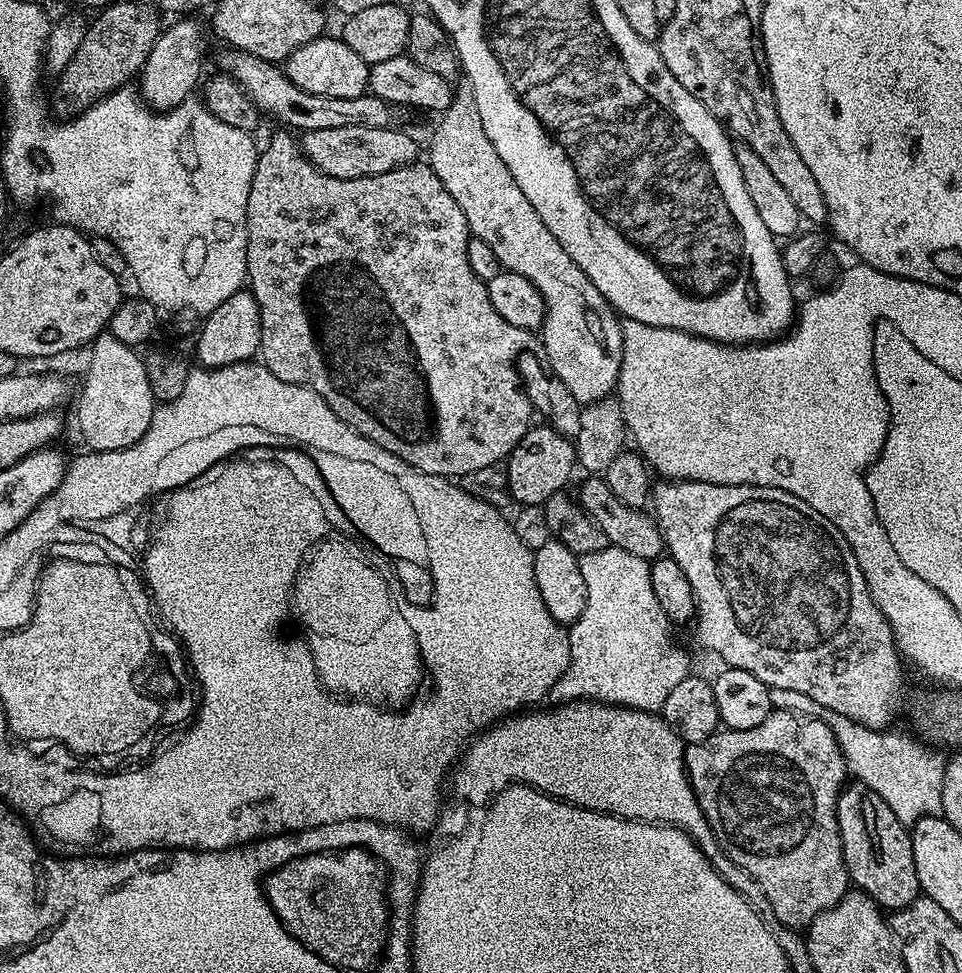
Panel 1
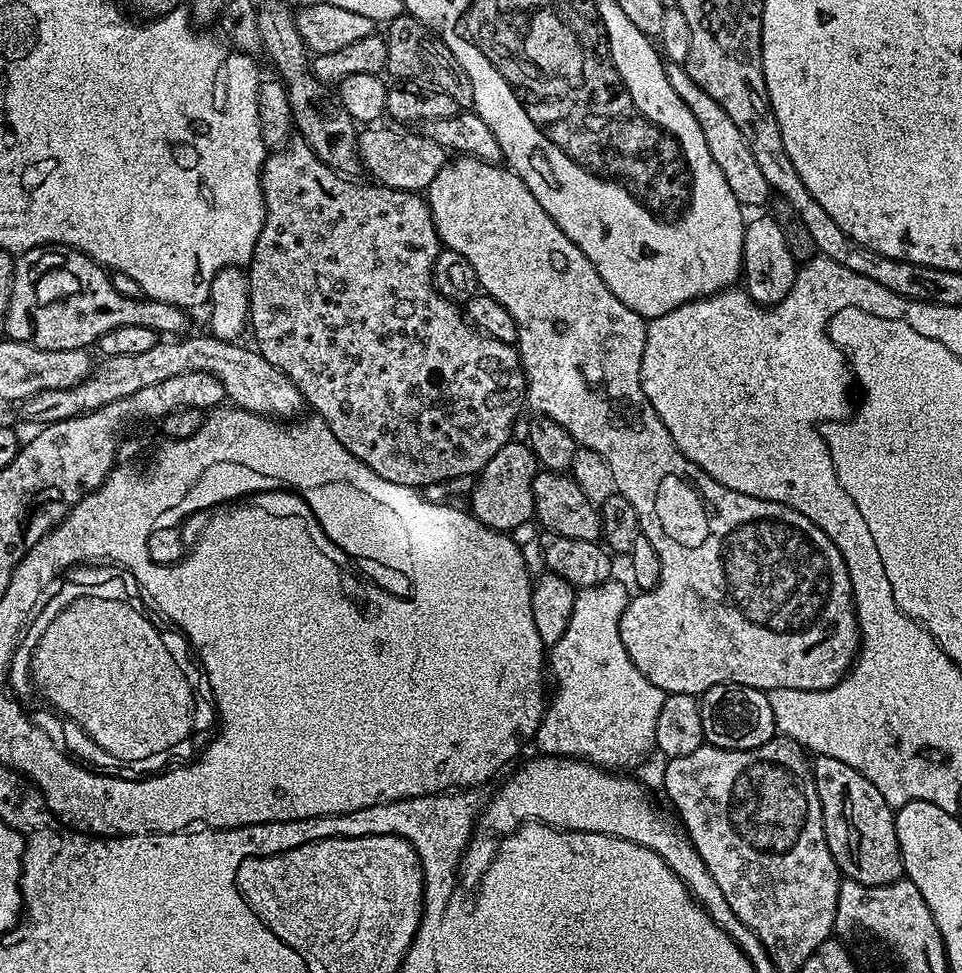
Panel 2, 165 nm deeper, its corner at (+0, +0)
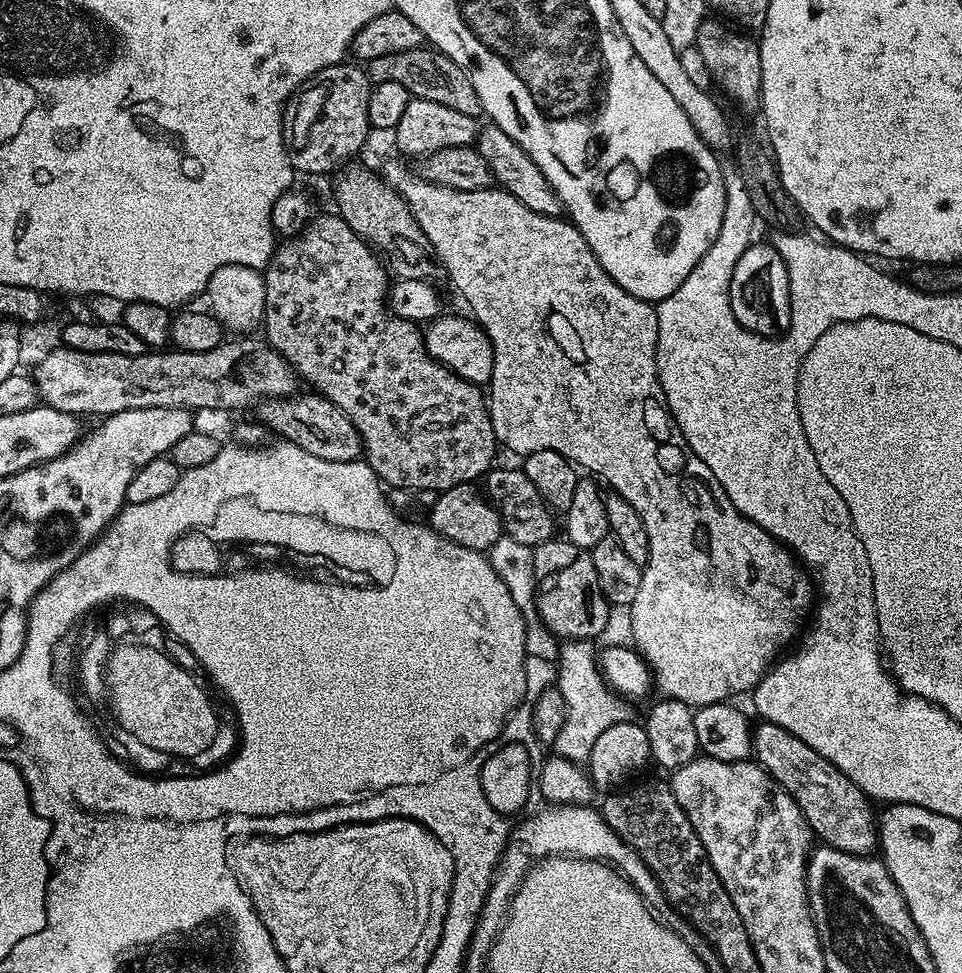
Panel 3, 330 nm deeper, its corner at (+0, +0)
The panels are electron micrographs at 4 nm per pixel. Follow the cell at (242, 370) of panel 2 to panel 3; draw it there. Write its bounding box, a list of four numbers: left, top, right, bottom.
[258,394,362,462]

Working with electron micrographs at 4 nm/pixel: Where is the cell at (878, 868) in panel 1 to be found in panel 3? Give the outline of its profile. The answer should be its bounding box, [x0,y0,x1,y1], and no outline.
[752,722,878,856]

